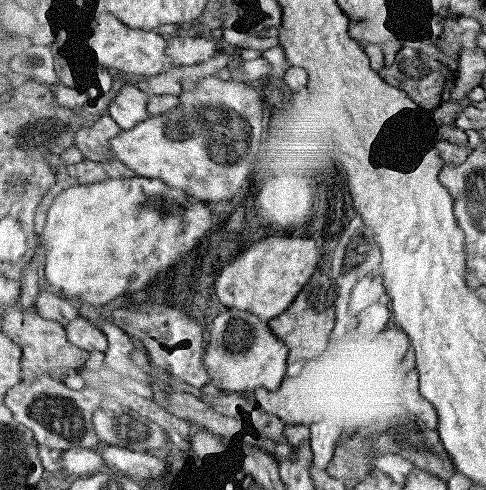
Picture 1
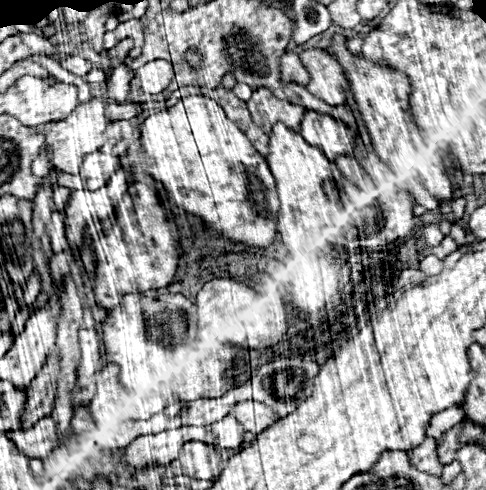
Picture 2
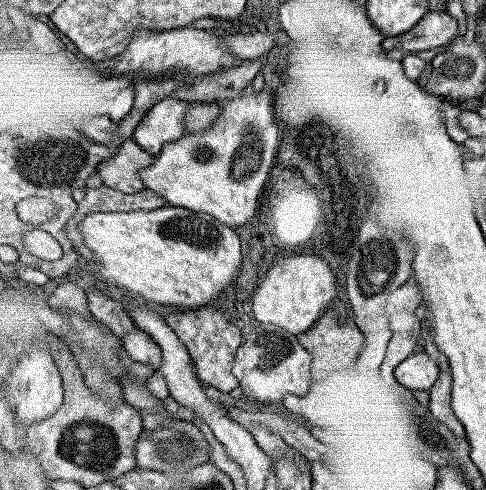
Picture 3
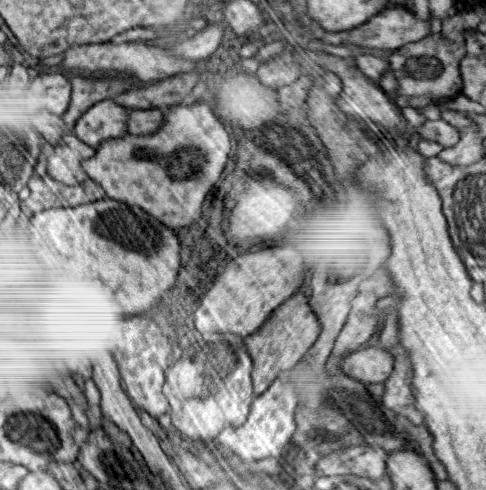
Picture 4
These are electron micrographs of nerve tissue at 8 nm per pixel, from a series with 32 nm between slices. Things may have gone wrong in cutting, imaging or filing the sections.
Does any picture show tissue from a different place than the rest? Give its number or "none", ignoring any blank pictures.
none

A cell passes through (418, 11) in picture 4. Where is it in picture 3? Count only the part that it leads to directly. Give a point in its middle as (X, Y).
(455, 4)

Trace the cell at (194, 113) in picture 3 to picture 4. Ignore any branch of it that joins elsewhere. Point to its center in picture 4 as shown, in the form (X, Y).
(148, 123)

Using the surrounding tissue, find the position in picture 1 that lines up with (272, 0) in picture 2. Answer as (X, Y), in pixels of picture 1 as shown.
(4, 90)

